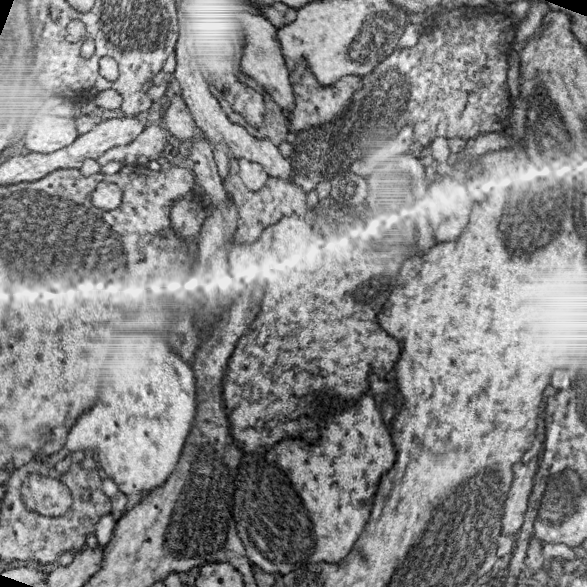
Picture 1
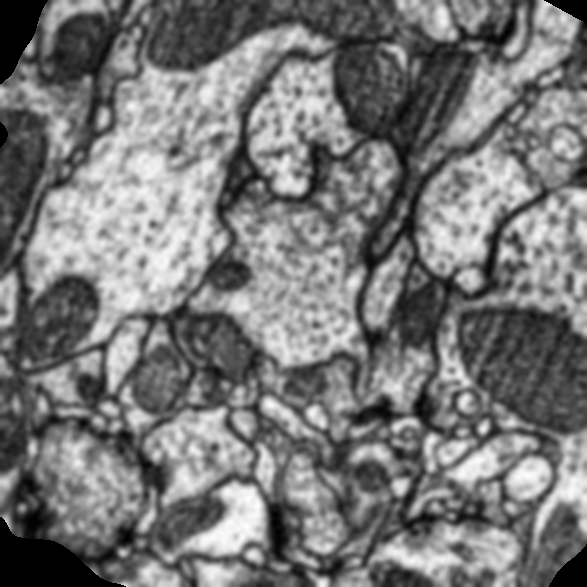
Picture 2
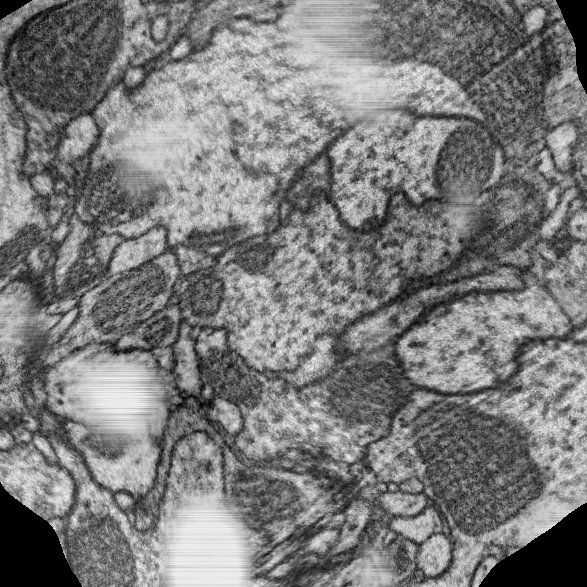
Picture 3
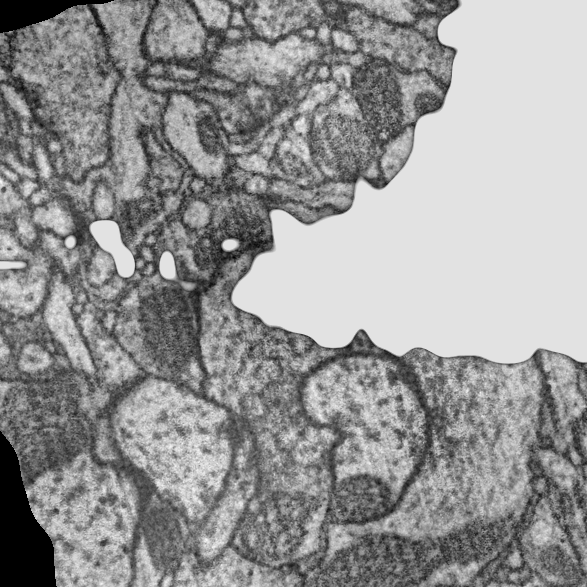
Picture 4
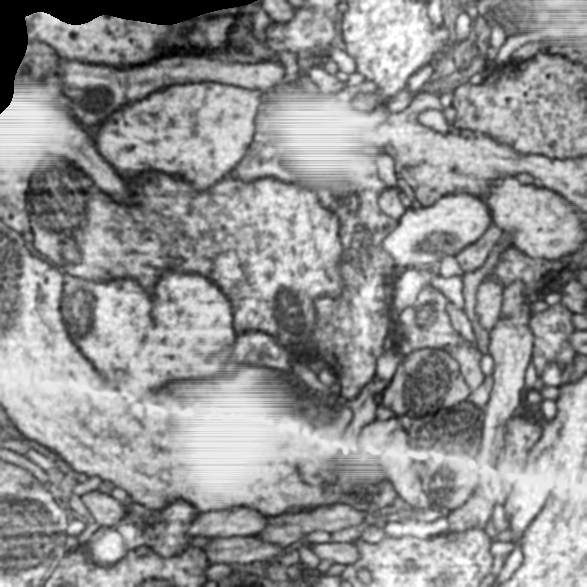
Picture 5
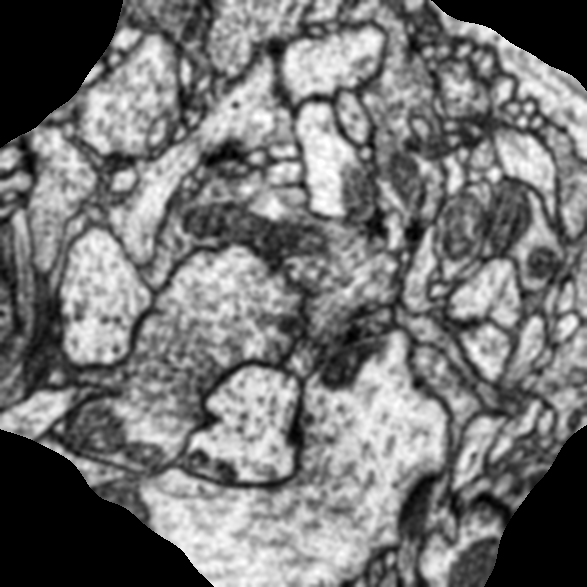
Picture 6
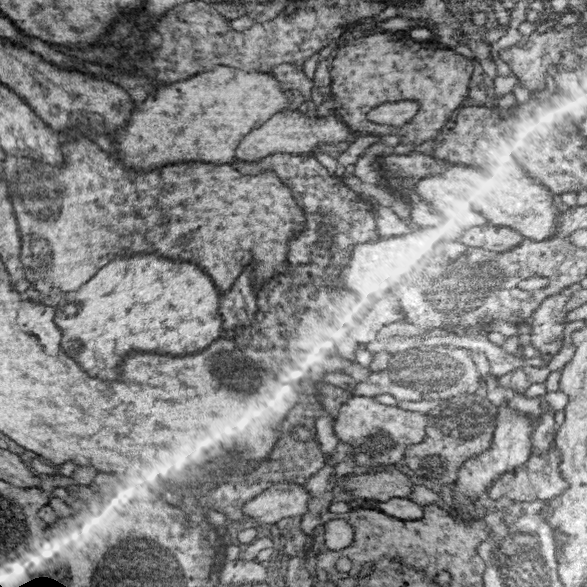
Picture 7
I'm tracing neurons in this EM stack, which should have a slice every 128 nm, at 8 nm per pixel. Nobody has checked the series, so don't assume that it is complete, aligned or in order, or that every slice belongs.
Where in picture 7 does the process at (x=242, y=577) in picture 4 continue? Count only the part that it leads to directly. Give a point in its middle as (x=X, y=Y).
(x=0, y=214)

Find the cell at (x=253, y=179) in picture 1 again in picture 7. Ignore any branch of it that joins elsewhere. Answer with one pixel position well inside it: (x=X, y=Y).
(x=390, y=225)

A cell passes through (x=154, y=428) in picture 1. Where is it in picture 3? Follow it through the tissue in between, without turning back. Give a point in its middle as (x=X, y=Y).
(x=459, y=348)

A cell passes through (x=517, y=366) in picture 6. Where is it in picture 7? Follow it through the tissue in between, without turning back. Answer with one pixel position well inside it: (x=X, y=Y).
(x=378, y=487)

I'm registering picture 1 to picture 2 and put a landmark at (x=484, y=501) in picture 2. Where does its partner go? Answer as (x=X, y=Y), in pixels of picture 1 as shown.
(x=78, y=114)

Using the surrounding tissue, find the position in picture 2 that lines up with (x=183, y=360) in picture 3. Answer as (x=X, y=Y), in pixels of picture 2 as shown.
(x=252, y=398)

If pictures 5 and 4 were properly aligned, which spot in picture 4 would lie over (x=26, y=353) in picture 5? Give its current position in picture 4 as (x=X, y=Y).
(x=415, y=537)

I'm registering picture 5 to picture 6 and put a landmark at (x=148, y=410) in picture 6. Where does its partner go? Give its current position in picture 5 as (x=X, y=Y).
(x=104, y=216)

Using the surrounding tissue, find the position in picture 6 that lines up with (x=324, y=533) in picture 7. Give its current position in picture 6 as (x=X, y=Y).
(x=550, y=397)

